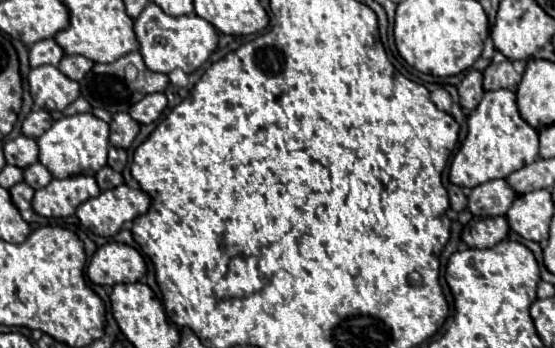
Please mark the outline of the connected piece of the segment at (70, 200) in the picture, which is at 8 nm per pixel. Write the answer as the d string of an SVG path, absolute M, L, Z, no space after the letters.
M74 175L66 179L52 179L34 195L34 211L42 217L70 217L78 205L100 195L94 175Z

